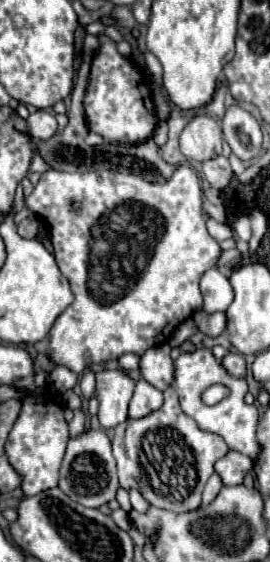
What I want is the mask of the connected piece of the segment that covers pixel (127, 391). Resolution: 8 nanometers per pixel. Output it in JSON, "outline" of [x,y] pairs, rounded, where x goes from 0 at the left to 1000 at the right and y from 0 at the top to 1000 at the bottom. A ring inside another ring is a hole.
{"outline":[[[381,657],[359,664],[367,751],[389,763],[470,749],[478,710],[493,706],[500,678],[456,657]]]}

